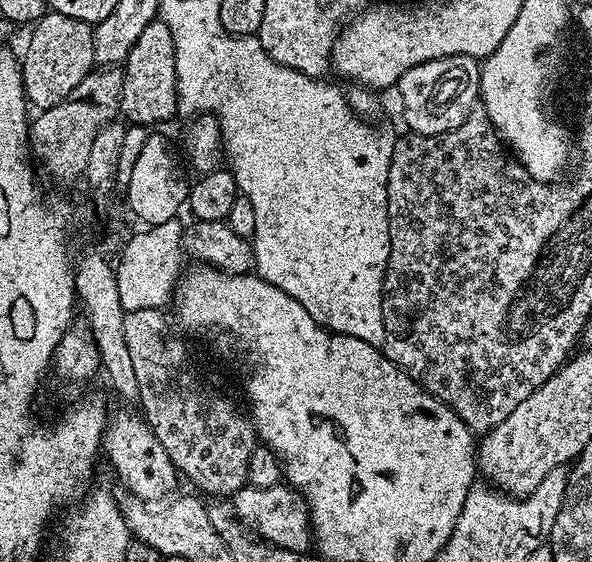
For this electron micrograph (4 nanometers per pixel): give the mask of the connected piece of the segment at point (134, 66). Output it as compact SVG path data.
M161 19L151 21L143 34L139 34L139 42L135 42L131 54L125 59L123 71L120 111L130 125L161 124L178 115L175 42L171 30L167 30Z

